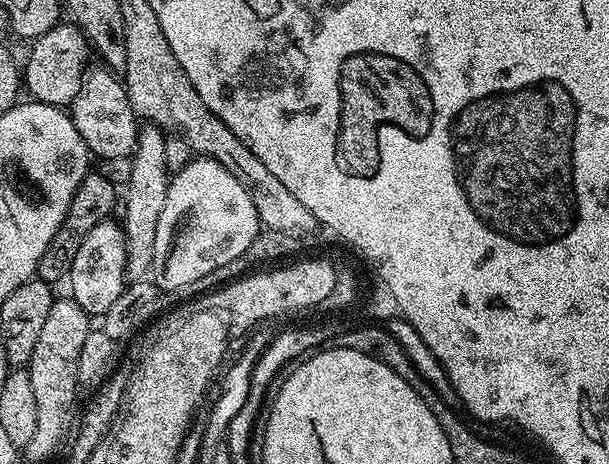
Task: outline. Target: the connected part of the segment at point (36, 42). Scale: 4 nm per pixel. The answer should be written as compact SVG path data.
M69 25L53 26L44 36L33 39L26 68L24 64L24 86L30 89L29 97L35 102L51 102L53 106L66 108L83 88L86 57L91 57L92 50L77 25Z

